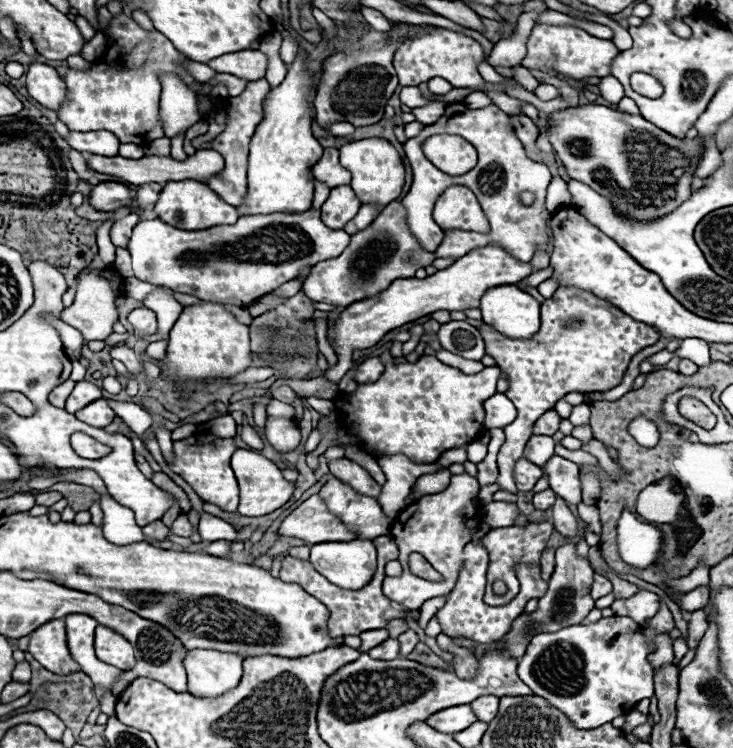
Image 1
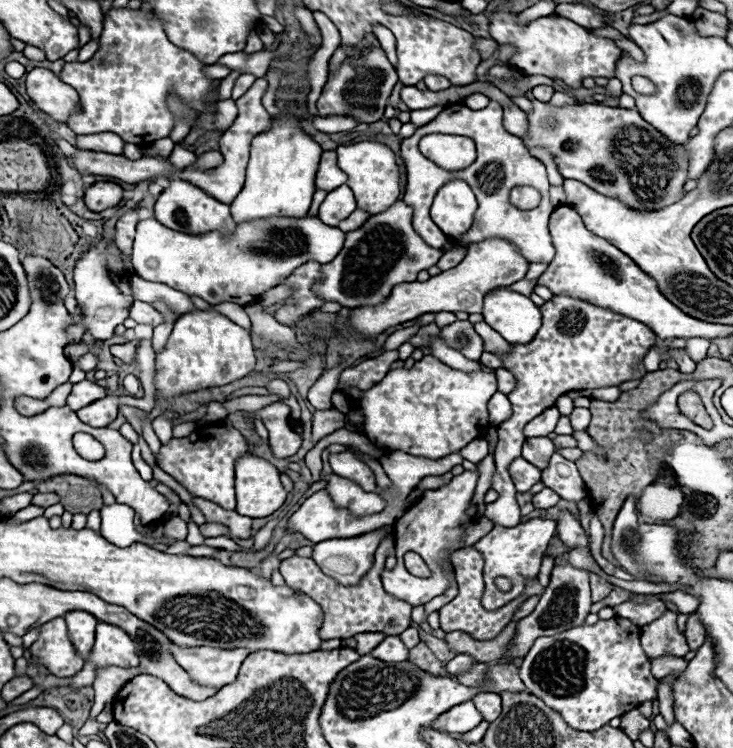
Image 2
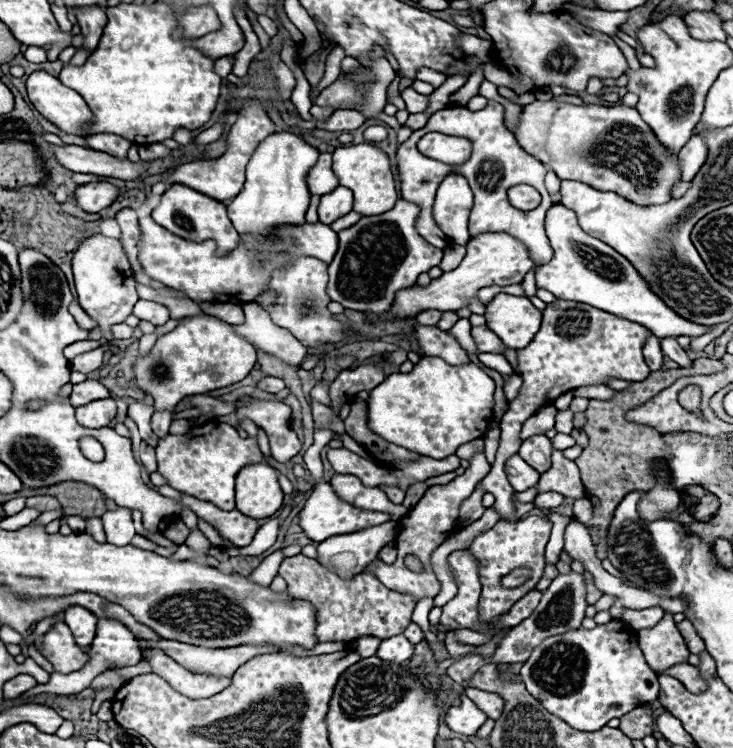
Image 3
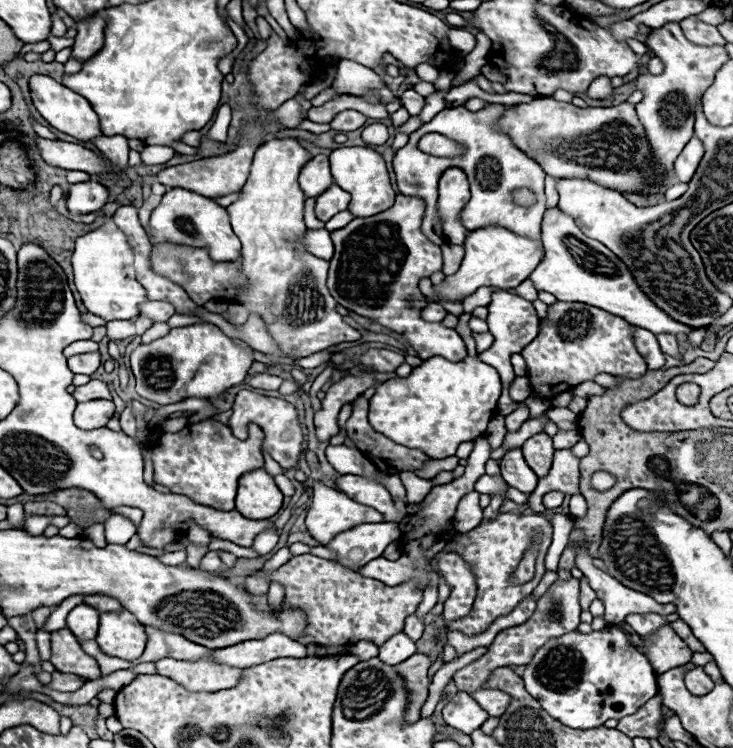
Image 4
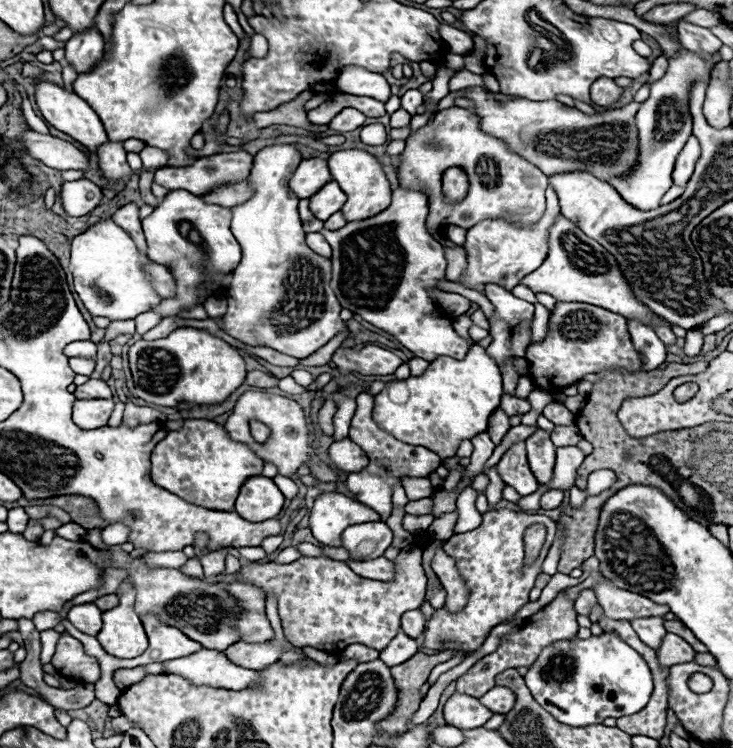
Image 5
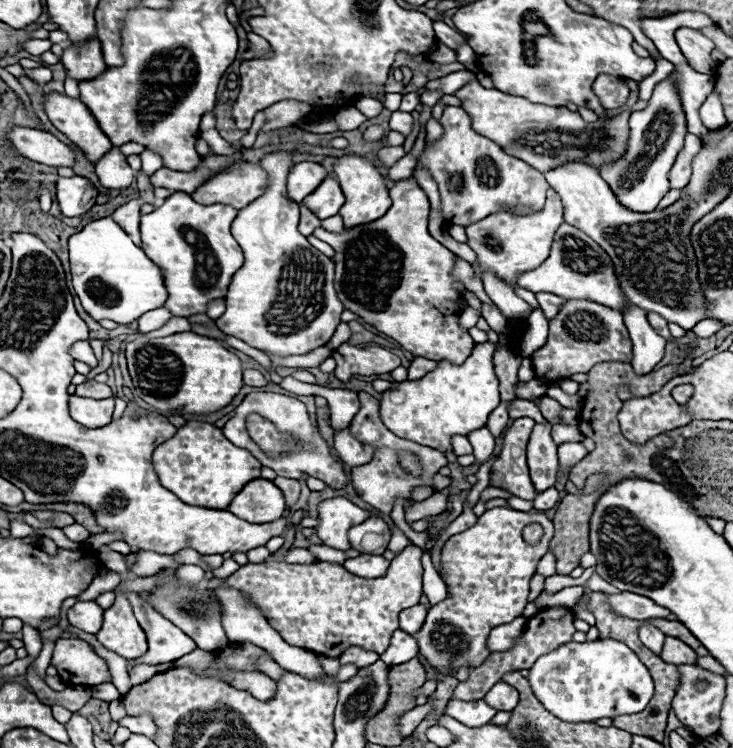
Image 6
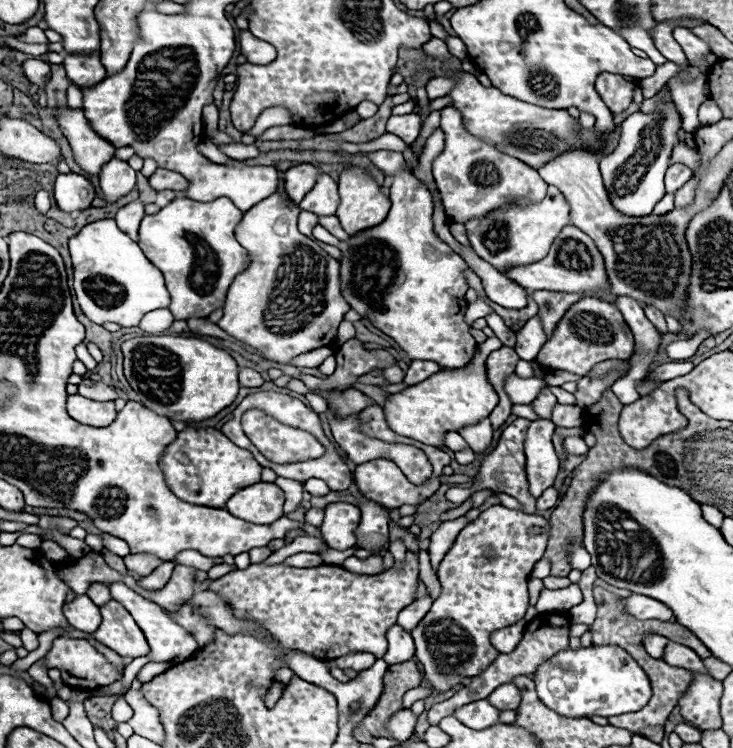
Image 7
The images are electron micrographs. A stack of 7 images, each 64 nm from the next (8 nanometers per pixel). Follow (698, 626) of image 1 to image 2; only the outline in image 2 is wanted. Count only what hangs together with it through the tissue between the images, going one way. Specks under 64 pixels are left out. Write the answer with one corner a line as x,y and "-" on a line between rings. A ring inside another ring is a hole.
690,614
690,618
686,620
684,636
686,636
688,646
690,646
690,650
692,650
692,652
696,652
696,650
704,644
706,630
704,630
704,626
700,624
700,620
698,620
698,616
696,616
696,614

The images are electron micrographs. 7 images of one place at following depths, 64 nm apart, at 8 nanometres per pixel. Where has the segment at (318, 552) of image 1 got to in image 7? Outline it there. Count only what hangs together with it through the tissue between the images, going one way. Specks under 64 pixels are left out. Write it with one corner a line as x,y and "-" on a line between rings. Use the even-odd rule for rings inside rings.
362,500
358,508
362,512
362,520
358,526
358,544
368,552
378,552
388,540
388,522
392,510
374,500

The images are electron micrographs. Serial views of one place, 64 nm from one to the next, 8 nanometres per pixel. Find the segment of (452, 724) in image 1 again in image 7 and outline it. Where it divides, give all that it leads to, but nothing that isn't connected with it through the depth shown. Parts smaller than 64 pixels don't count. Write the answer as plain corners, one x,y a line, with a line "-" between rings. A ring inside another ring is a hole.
478,700
478,702
470,702
462,708
458,708
454,716
472,730
484,730
484,728
498,724
500,710
496,706
492,706
488,700

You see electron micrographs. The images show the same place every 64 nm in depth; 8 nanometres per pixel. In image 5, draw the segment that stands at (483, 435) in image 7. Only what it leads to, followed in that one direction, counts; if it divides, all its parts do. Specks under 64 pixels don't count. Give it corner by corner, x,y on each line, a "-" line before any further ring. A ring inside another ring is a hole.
488,432
476,434
476,436
472,438
472,444
474,444
474,452
472,452
472,456
470,456
470,460
472,460
472,462
470,462
470,466
466,468
468,478
464,480
464,484
470,484
470,478
474,478
476,474
480,474
480,472
482,472
484,462
492,456
492,452
494,452
494,448
496,448
496,444
490,440

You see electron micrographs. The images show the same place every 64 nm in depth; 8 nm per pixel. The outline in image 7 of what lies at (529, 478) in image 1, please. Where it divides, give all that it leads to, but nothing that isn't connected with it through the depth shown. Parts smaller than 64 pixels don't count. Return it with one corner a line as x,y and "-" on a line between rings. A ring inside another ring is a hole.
518,418
514,420
508,428
504,428
496,448
488,454
484,454
478,472
474,476
474,486
476,490
494,490
494,492
504,492
516,498
522,504
522,510
526,514
536,514
536,500
528,492
528,482
526,482
526,470
524,470
524,436
526,436
526,426
530,420

